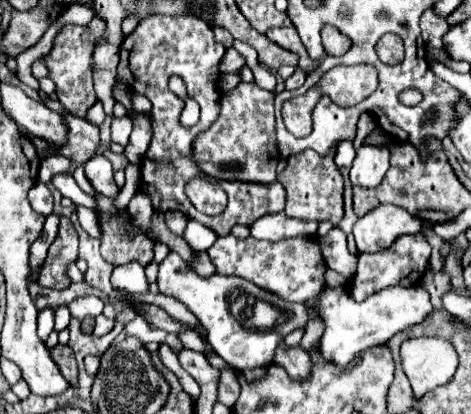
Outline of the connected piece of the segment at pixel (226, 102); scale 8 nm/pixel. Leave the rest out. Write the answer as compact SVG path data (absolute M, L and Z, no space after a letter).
M240 83L220 97L220 117L192 143L192 159L204 175L214 179L274 183L280 159L274 139L274 93Z

